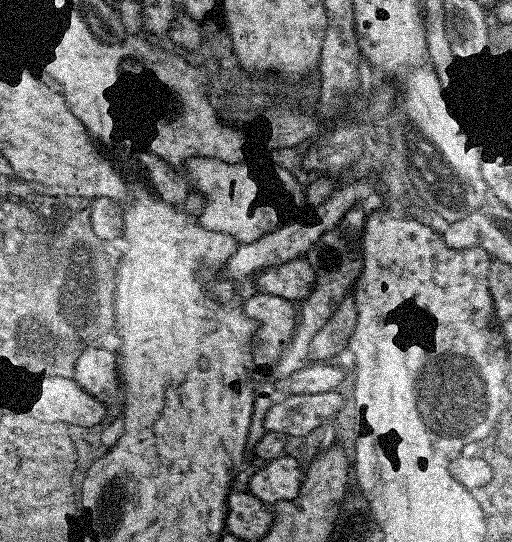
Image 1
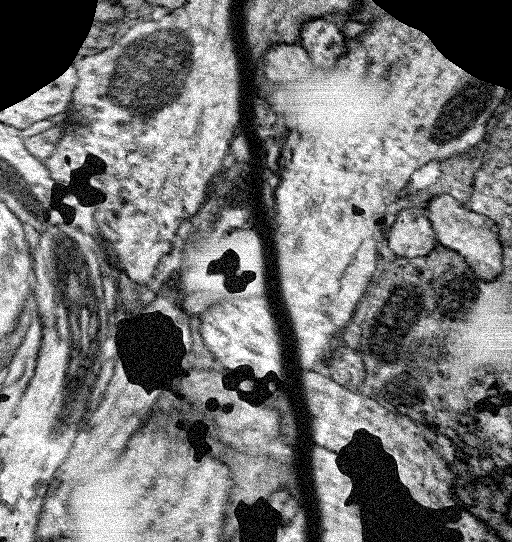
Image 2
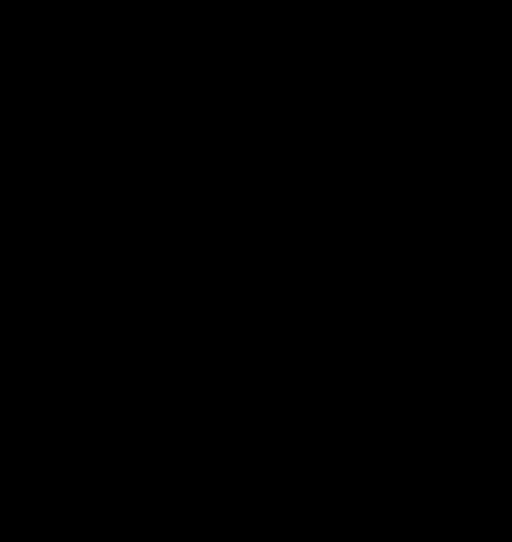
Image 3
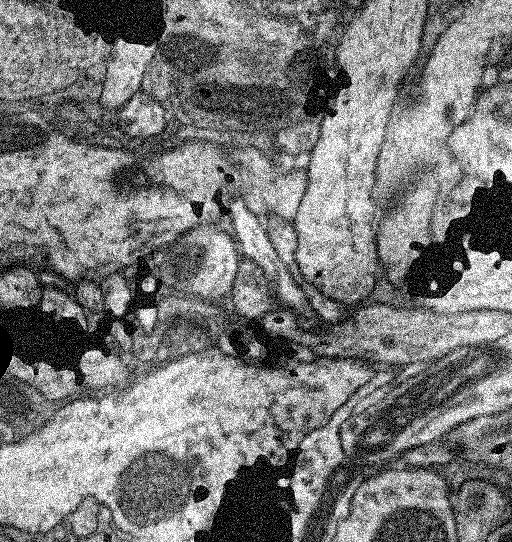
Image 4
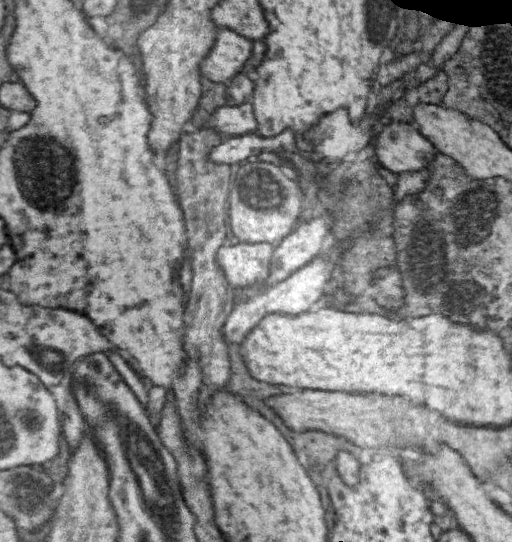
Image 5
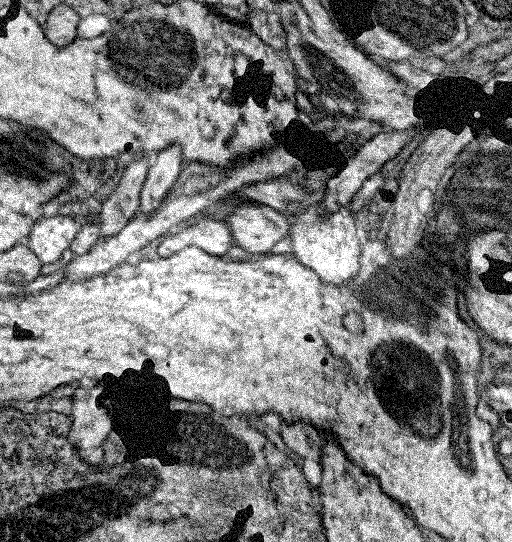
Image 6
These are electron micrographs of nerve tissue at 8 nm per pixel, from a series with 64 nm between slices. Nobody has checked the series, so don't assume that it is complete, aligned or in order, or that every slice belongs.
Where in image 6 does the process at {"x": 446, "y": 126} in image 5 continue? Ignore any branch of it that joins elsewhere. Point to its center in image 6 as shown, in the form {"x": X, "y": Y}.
{"x": 92, "y": 425}

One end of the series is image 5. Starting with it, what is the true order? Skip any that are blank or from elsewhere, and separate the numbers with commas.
5, 4, 2, 1, 6

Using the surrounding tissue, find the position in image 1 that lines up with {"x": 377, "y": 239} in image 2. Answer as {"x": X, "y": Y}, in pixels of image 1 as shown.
{"x": 128, "y": 358}

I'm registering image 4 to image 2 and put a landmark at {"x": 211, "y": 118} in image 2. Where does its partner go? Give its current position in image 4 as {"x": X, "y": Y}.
{"x": 161, "y": 401}

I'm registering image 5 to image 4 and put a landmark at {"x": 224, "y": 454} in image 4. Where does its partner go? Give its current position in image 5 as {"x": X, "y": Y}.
{"x": 74, "y": 245}

